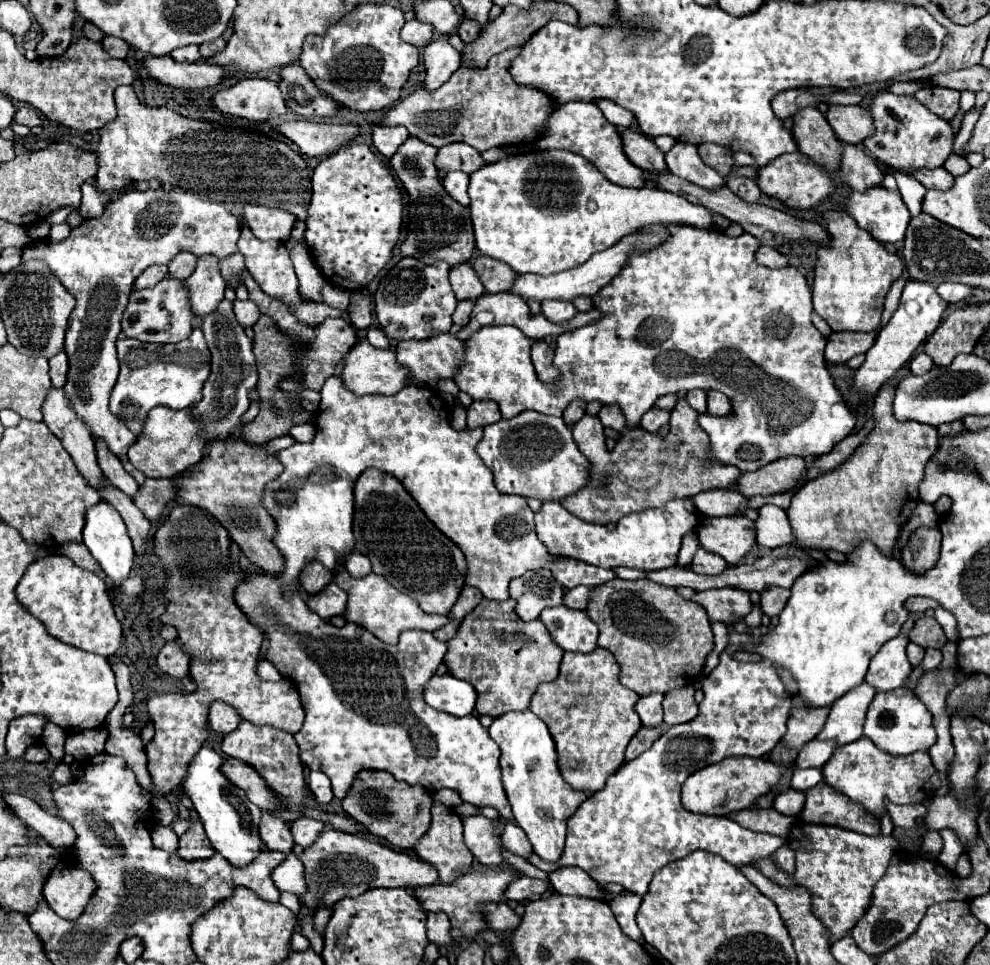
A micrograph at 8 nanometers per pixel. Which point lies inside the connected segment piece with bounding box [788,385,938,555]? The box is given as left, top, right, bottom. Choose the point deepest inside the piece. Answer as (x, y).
(860, 500)

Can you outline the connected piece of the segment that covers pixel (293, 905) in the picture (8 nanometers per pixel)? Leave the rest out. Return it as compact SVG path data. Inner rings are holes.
M281 892L279 902L290 909L296 920L298 920L298 915L301 909L299 898L296 895L286 892Z

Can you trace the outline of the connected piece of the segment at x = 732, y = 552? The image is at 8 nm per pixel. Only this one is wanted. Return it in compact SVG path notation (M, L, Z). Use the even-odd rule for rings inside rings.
M708 517L698 527L700 547L726 559L728 565L738 565L742 557L756 545L754 521L746 517Z

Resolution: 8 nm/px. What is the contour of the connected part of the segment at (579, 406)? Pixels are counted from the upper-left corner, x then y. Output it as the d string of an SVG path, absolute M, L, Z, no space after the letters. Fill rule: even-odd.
M574 399L574 401L566 407L566 411L564 411L564 421L566 421L566 423L576 423L576 421L582 419L584 413L586 413L586 403L584 403L582 399Z

